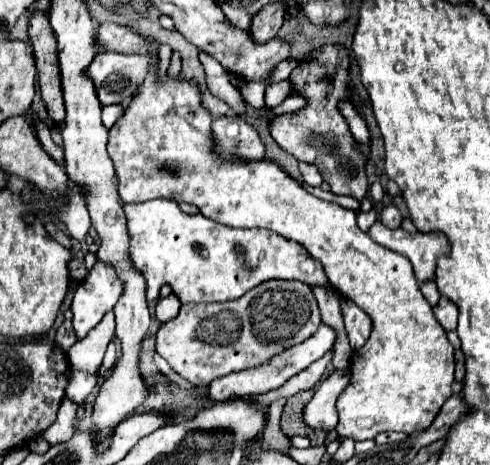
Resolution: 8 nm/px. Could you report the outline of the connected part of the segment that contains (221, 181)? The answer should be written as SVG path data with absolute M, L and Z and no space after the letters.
M116 23L100 25L98 33L104 51L118 53L148 53L152 63L146 77L144 87L138 89L130 107L124 115L112 125L108 155L114 161L118 175L118 195L124 203L142 203L150 199L174 199L176 203L192 203L200 209L202 215L214 219L218 223L230 227L266 227L280 233L286 239L298 241L314 259L318 259L340 295L352 299L372 321L372 333L362 349L358 349L352 357L352 381L338 397L338 413L340 423L336 431L340 437L350 437L354 441L376 439L378 433L386 431L402 431L402 433L418 433L432 425L438 411L452 395L454 381L454 349L446 339L446 331L436 321L432 307L420 293L418 281L414 277L414 269L410 261L378 243L374 243L368 233L362 233L356 225L356 213L344 209L336 203L326 203L310 195L300 183L288 177L278 165L270 161L224 161L214 153L210 125L210 113L200 105L200 89L194 83L186 83L182 79L162 77L156 79L158 69L158 51L150 47L150 41L138 37L126 27Z

